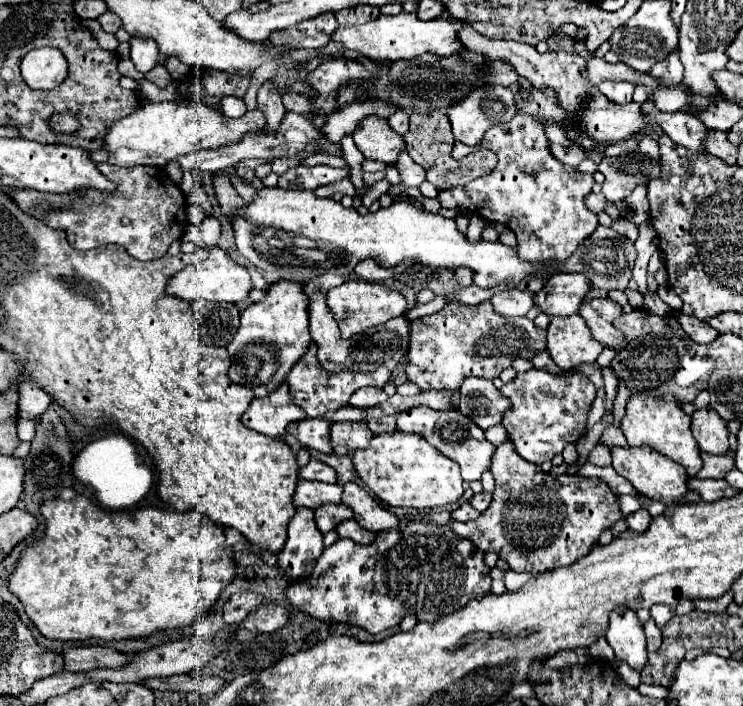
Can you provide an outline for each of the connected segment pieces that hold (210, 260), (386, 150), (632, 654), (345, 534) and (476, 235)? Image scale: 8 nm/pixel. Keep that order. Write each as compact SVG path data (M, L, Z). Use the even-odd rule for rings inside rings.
M218 246L210 250L208 258L202 260L196 266L188 266L186 270L180 270L178 274L174 274L170 278L170 282L166 284L166 292L174 298L182 298L188 302L194 300L208 300L208 302L238 302L244 300L248 296L252 288L250 282L250 274L244 266L236 264L224 250L220 250Z
M368 116L352 134L358 150L368 160L380 160L386 164L396 164L400 152L406 148L402 136L398 136L386 120L374 120Z
M618 606L610 612L606 640L612 646L616 658L624 660L634 670L644 668L648 656L646 638L634 610L626 606Z
M344 520L342 524L338 524L336 532L338 532L338 538L350 538L356 544L370 544L374 540L374 534L366 532L356 520Z
M472 213L470 216L470 223L466 231L466 236L469 241L476 242L481 238L481 233L484 226L487 224L487 221L483 218L480 218L478 214Z

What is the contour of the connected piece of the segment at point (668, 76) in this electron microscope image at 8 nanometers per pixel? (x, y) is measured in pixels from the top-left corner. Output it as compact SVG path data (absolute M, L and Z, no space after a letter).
M672 50L664 60L660 60L658 64L654 64L654 68L650 70L650 74L660 80L662 84L680 84L682 82L682 62L678 60L678 50Z

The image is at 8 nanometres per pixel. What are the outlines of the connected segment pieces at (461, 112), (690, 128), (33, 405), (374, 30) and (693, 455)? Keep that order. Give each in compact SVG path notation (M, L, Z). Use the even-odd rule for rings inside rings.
M494 86L474 88L472 92L468 92L466 98L462 98L460 102L456 102L448 108L448 118L450 118L450 124L452 124L454 138L460 140L466 146L476 146L490 126L506 122L514 114L516 112L514 112L514 94L512 94L512 90L510 88L508 90L506 88L494 88Z
M644 102L640 106L640 112L642 112L642 116L656 122L674 142L682 144L684 148L704 150L702 136L706 136L706 126L698 118L694 118L692 114L662 112L652 102Z
M24 380L18 386L18 392L20 392L20 400L18 400L18 416L20 418L32 420L32 418L44 414L46 408L52 404L50 396L42 394L42 388L38 388L38 384L32 380Z
M444 10L438 18L422 22L418 20L418 16L400 12L398 16L380 16L378 20L366 22L366 24L358 24L358 26L340 26L332 40L334 42L342 42L344 48L356 50L362 56L368 56L372 60L378 62L398 62L398 60L414 60L422 54L434 54L440 58L448 58L452 54L458 54L464 50L458 32L462 30L464 22L454 18L448 10Z
M638 392L632 394L626 402L626 414L620 424L626 440L630 446L648 446L670 460L678 462L690 478L698 474L702 468L702 458L700 458L700 448L690 432L690 416L680 408L678 400L672 394L662 394L662 396L652 396L648 392Z

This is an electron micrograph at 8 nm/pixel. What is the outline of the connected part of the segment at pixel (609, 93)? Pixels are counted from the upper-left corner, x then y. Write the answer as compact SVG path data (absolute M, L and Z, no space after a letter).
M602 82L598 86L598 90L614 104L630 104L632 102L632 94L634 94L634 86L632 84L610 84L610 82Z

